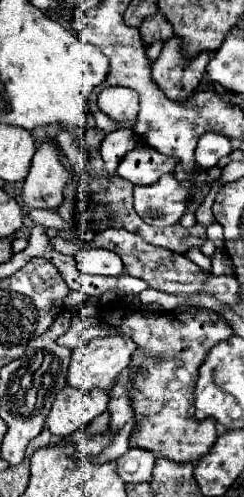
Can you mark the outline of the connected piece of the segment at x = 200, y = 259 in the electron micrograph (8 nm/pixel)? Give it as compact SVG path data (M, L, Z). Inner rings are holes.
M191 248L189 252L187 252L187 258L191 258L197 266L201 266L201 268L205 268L205 270L211 270L211 260L201 252L201 248Z

